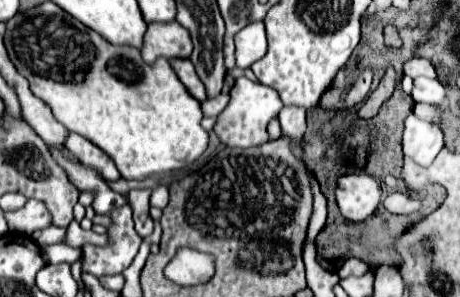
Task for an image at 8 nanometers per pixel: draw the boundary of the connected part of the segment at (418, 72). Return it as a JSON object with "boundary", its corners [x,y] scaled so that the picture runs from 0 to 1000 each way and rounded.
{"boundary":[[[891,195],[891,202],[883,202],[878,209],[878,249],[887,249],[891,263],[900,263],[900,256],[948,263],[948,236],[926,195]]]}

